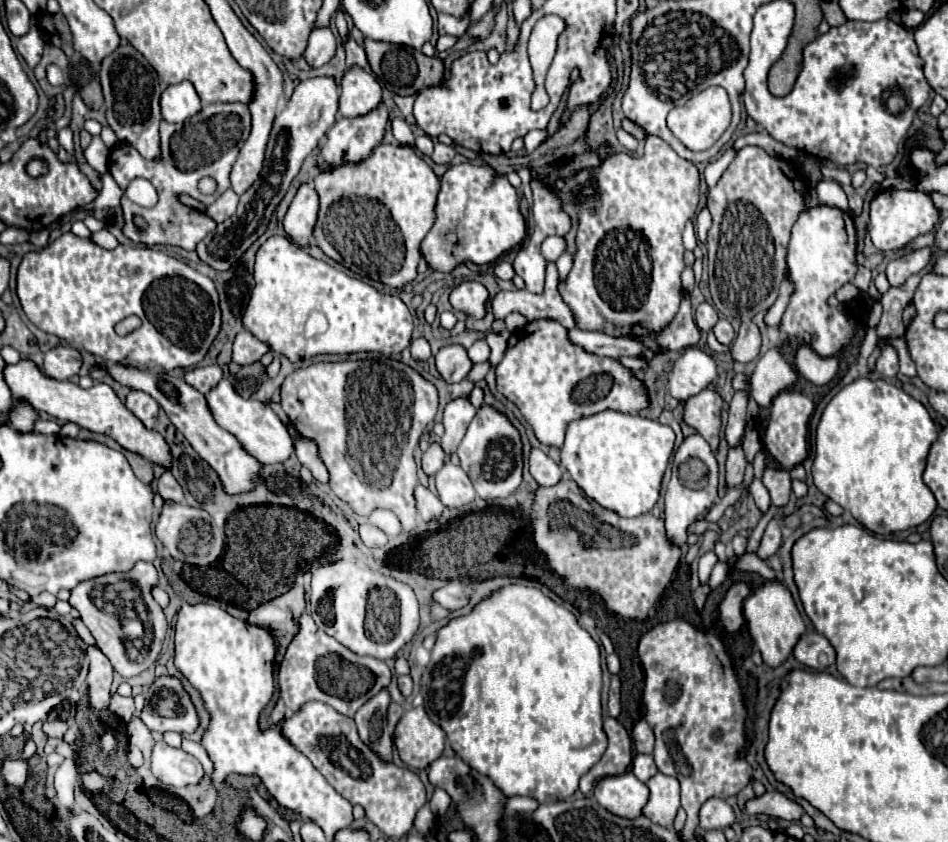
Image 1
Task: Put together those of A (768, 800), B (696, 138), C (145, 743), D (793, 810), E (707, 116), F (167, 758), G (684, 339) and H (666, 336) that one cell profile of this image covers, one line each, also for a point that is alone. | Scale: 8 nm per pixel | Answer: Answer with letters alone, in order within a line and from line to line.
A D
B E
C
F
G H

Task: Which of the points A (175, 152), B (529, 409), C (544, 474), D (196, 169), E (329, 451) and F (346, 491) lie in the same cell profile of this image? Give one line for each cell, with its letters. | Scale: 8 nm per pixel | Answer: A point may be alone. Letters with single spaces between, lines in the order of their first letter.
A D
B
C
E F

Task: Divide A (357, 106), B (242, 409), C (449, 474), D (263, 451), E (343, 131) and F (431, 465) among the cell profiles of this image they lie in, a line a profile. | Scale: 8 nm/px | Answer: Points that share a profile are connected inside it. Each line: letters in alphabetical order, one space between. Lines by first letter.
A
B D
C
E
F

